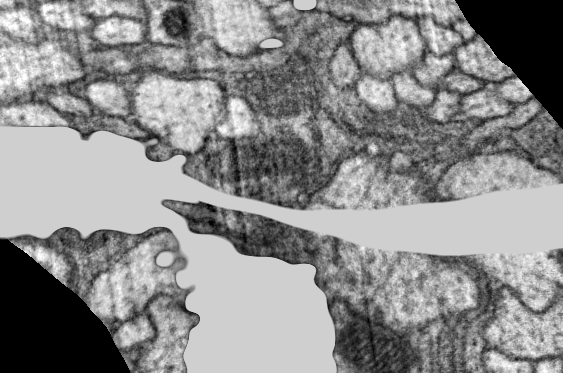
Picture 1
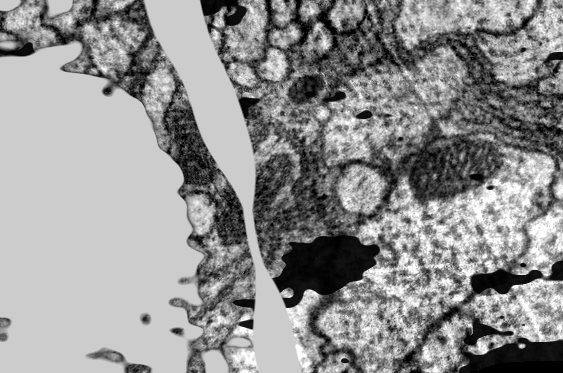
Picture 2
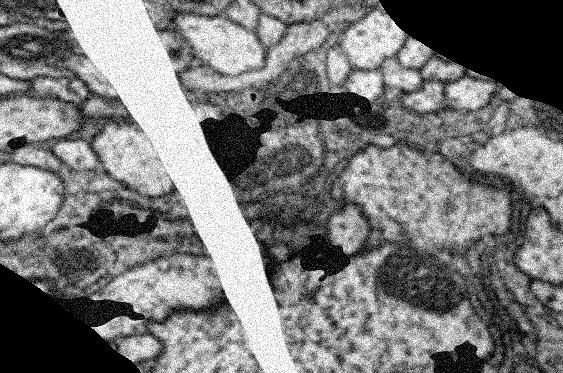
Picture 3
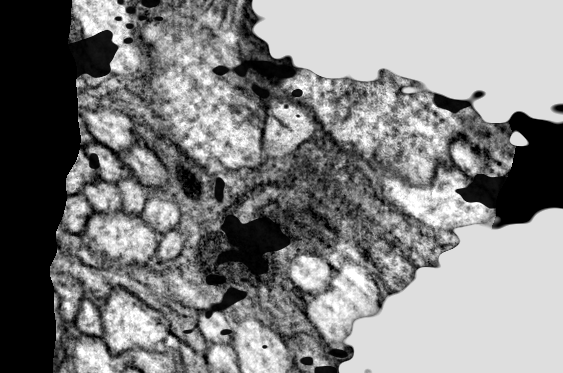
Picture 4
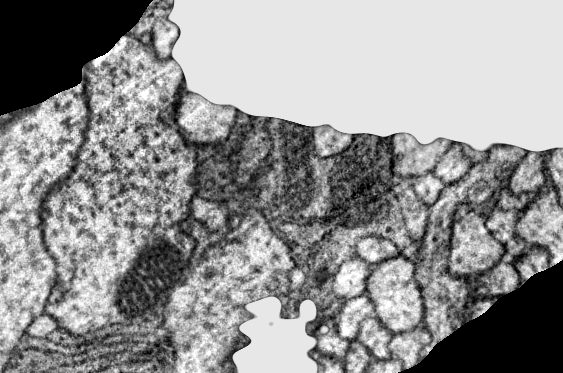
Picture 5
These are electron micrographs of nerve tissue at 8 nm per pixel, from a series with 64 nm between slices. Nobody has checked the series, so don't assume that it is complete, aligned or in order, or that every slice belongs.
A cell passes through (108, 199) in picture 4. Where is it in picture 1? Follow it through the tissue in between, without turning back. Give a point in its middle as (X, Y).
(429, 73)

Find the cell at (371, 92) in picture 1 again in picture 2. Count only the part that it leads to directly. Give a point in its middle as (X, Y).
(274, 69)

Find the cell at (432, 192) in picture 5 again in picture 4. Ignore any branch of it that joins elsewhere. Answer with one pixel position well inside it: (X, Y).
(215, 329)

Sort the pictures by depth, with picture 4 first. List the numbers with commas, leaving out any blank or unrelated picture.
4, 2, 3, 5, 1

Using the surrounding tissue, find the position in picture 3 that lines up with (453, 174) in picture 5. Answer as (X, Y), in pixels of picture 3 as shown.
(259, 9)

